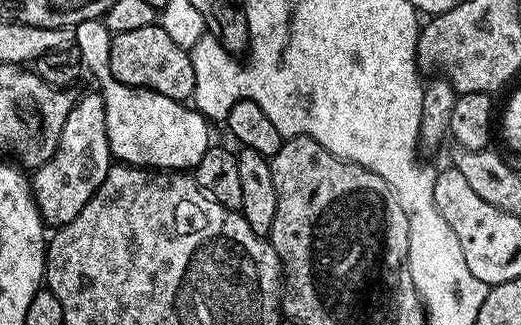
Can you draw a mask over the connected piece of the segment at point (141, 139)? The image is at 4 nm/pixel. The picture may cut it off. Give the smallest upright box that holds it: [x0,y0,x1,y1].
[73,18,211,170]

